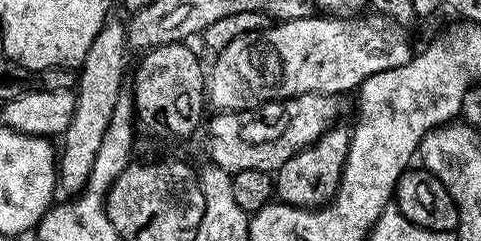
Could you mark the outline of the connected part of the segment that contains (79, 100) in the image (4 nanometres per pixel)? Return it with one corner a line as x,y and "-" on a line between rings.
115,17
108,18
97,37
93,37
93,45
89,45
89,53
85,53
85,61
77,71
77,90
75,91
75,112
71,118
69,129
61,136
61,150
57,155
57,187
64,196
74,197
87,186
93,173
93,165
101,149
101,137
105,137
105,129
109,129
109,117
113,117
113,105
117,105
119,96
124,94
123,70
127,67
127,29

